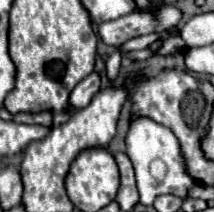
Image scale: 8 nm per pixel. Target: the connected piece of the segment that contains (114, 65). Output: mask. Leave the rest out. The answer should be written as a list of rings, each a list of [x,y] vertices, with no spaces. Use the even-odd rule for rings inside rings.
[[[114,53],[114,55],[108,57],[108,61],[106,61],[106,77],[108,77],[110,83],[116,81],[118,71],[120,71],[120,53]]]

